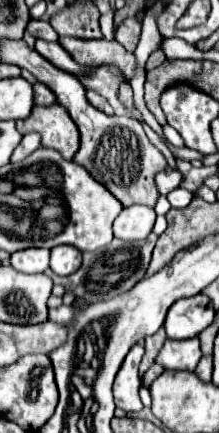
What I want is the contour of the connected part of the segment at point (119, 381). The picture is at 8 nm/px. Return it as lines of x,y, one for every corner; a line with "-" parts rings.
134,345
114,379
114,403
126,413
134,413
142,409
142,401
138,397
138,389
140,389
138,365
140,365
142,355
144,355
144,347

